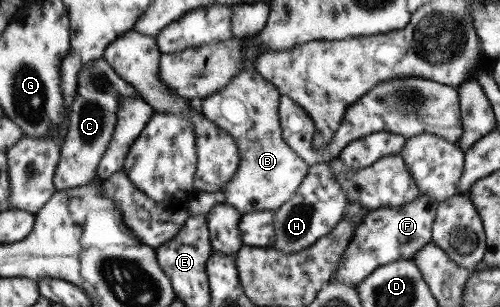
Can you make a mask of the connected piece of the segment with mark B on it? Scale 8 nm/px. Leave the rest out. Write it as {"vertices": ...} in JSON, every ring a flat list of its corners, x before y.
{"vertices":[[250,67,233,77,228,85,216,93,201,99,202,114,230,133,238,144,240,167,234,173,234,177,224,185,220,196,223,197,223,203,232,205,242,215,256,210,277,210,296,193,309,170,308,164,286,144,286,140,282,137,279,117,280,96,280,91,273,83,264,79,254,67]]}

